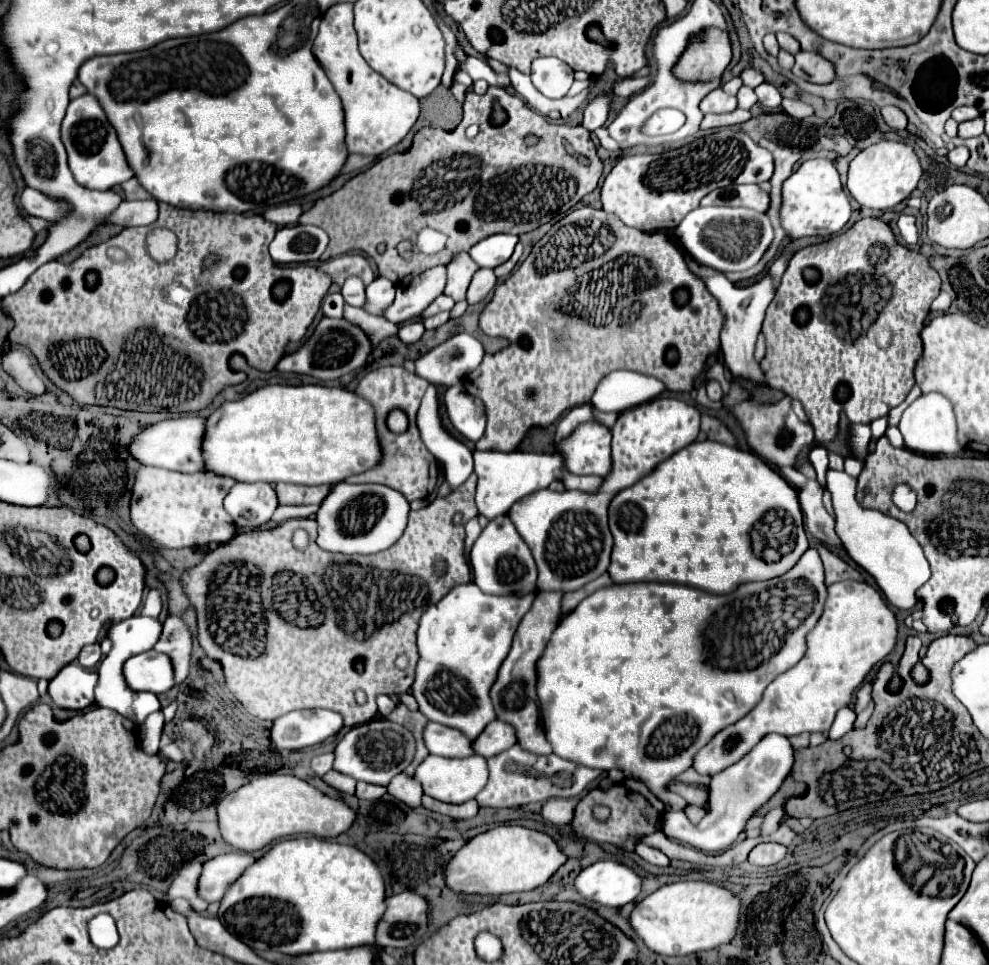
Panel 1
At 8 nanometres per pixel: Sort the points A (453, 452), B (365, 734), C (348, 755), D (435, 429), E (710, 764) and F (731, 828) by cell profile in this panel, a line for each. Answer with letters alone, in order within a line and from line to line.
A D
B C
E
F

